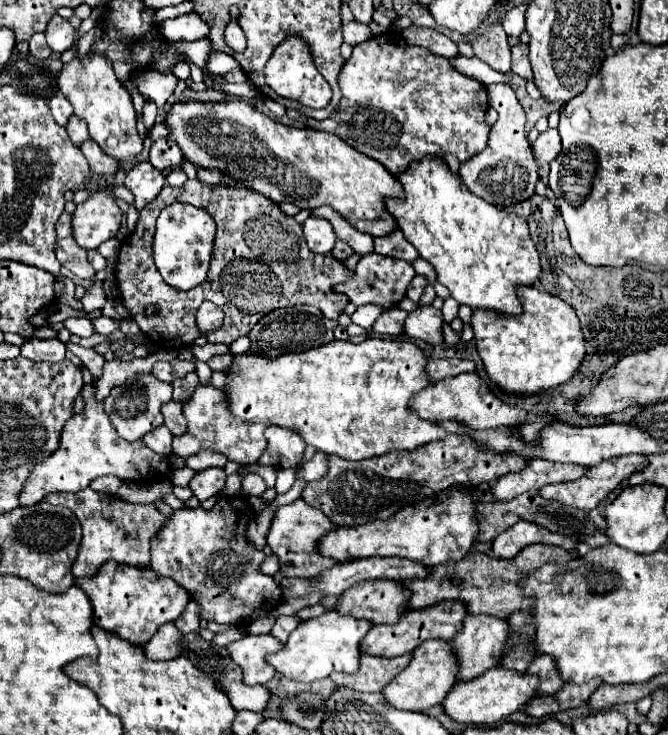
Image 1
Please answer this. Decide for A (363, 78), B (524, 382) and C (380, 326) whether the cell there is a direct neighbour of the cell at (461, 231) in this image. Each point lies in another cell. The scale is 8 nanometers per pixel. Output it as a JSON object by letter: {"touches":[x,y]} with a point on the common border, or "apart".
{"A":{"touches":[418,159]},"B":{"touches":[519,301]},"C":"apart"}

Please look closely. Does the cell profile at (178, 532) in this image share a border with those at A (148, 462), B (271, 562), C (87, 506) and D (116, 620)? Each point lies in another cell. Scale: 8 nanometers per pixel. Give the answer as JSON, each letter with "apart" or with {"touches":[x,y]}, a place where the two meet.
{"A":"apart","B":{"touches":[261,572]},"C":{"touches":[151,538]},"D":{"touches":[171,579]}}

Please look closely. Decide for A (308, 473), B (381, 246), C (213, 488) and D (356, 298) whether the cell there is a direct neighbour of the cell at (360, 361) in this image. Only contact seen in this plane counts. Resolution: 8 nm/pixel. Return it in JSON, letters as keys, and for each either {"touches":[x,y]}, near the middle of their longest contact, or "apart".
{"A":{"touches":[323,451]},"B":"apart","C":"apart","D":"apart"}

